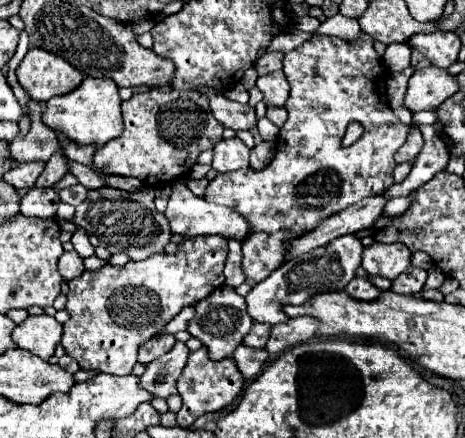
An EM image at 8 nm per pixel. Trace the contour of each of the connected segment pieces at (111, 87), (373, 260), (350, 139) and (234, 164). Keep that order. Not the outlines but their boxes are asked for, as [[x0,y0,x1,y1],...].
[[43,78,123,146],[361,242,411,280],[341,122,363,146],[211,138,249,172]]

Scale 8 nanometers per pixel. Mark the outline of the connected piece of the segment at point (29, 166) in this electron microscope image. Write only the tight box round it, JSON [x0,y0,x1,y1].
[3,160,45,188]

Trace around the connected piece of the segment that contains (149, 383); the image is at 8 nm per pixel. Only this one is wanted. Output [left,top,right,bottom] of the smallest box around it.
[141,342,191,398]

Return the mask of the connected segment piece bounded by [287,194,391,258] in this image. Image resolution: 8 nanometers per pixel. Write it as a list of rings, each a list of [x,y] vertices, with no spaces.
[[[377,194],[367,200],[361,200],[359,204],[351,204],[351,208],[345,208],[335,216],[329,216],[327,220],[323,220],[323,224],[319,224],[319,228],[315,228],[315,232],[309,232],[299,240],[291,240],[291,254],[287,254],[287,258],[295,258],[319,246],[325,246],[333,238],[371,228],[375,220],[383,216],[383,208],[389,200],[391,198],[385,194]]]

